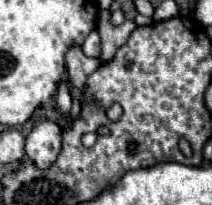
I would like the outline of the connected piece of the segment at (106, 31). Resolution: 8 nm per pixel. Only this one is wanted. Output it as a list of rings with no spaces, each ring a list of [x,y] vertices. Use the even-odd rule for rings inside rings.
[[[98,20],[98,30],[100,30],[100,38],[102,38],[100,60],[110,62],[112,56],[116,54],[118,46],[122,46],[130,38],[134,28],[136,26],[118,26],[118,28],[114,28],[108,20]]]

